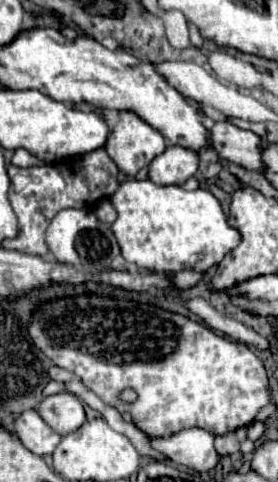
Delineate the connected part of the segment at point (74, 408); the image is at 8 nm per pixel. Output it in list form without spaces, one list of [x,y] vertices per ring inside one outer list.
[[[61,392],[43,398],[37,406],[37,412],[57,434],[63,436],[75,432],[85,422],[83,402],[71,392]]]

